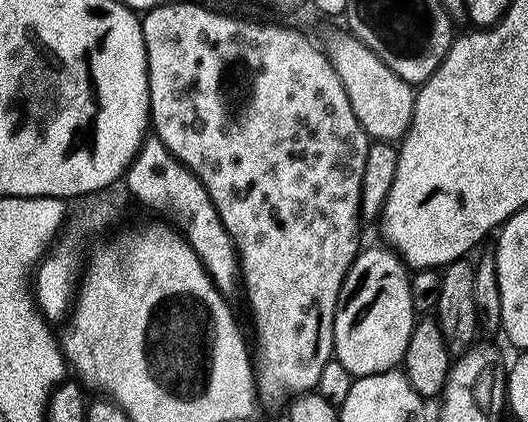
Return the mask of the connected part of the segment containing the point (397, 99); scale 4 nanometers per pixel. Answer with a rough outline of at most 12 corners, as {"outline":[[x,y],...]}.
{"outline":[[350,31],[323,49],[374,141],[409,130],[416,93]]}

